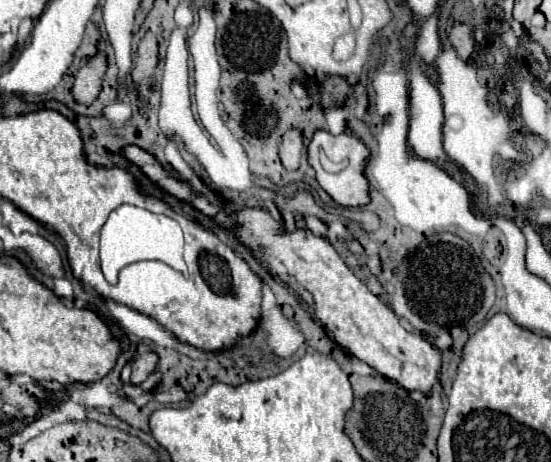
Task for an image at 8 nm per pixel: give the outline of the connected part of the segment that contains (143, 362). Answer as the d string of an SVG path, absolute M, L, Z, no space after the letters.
M146 351L142 353L140 357L136 357L134 365L132 365L132 377L130 377L130 383L142 383L152 371L154 367L158 365L158 355L154 351Z

